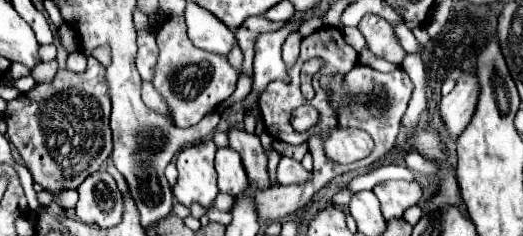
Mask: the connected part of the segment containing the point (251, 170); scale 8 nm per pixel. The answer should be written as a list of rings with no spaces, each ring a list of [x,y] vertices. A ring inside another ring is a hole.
[[[229,129],[227,135],[229,135],[229,147],[233,147],[243,159],[243,167],[247,171],[249,181],[259,181],[259,189],[267,189],[269,187],[267,155],[263,153],[259,137],[239,129]]]

